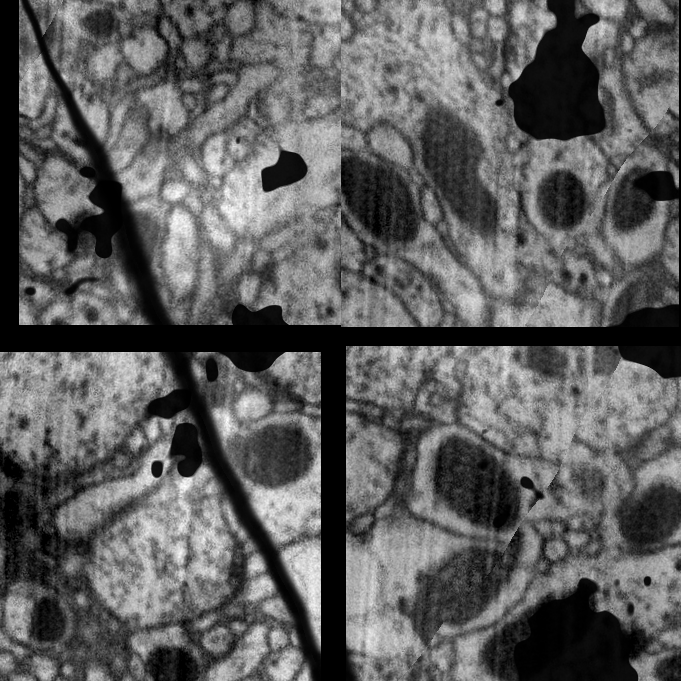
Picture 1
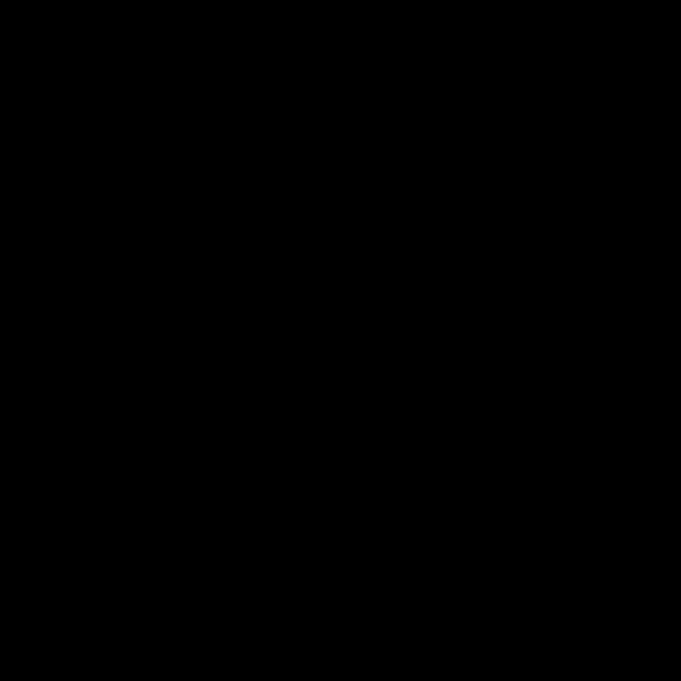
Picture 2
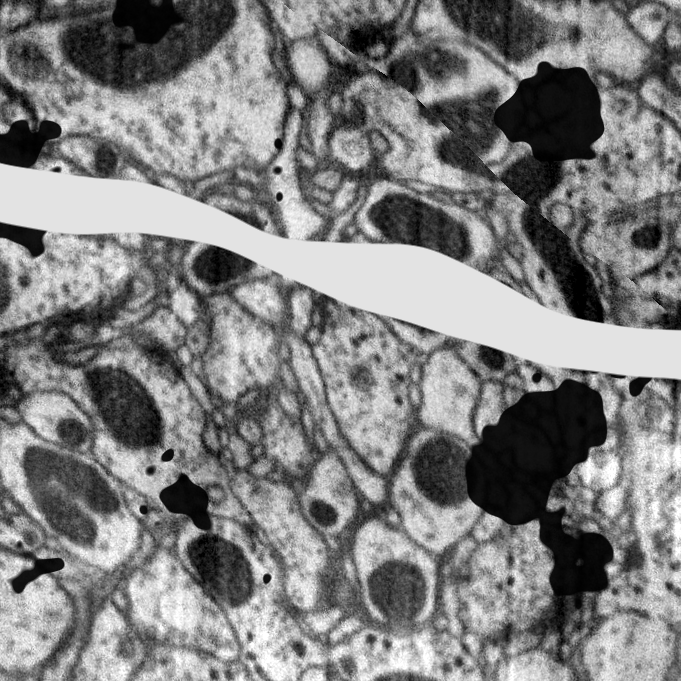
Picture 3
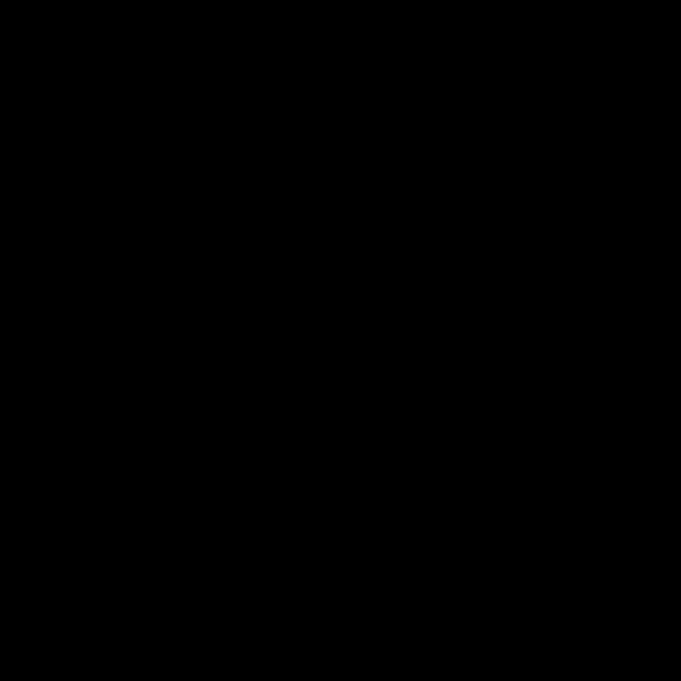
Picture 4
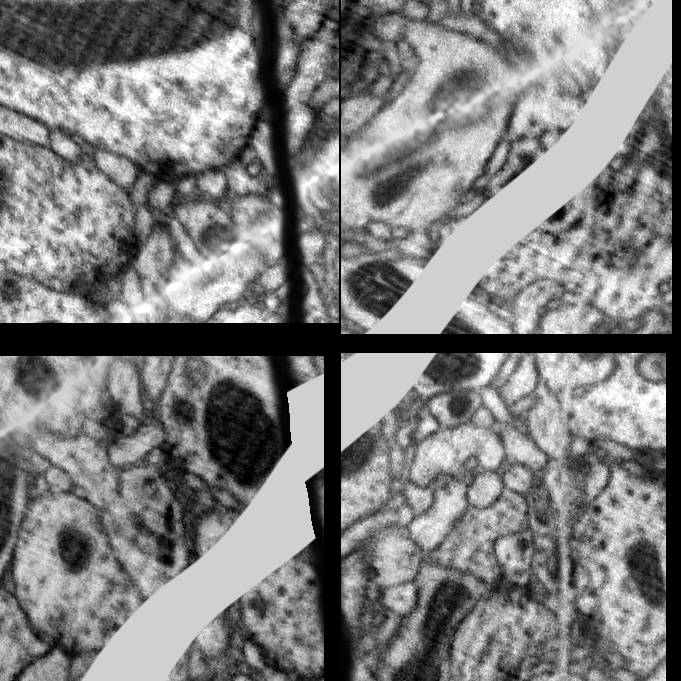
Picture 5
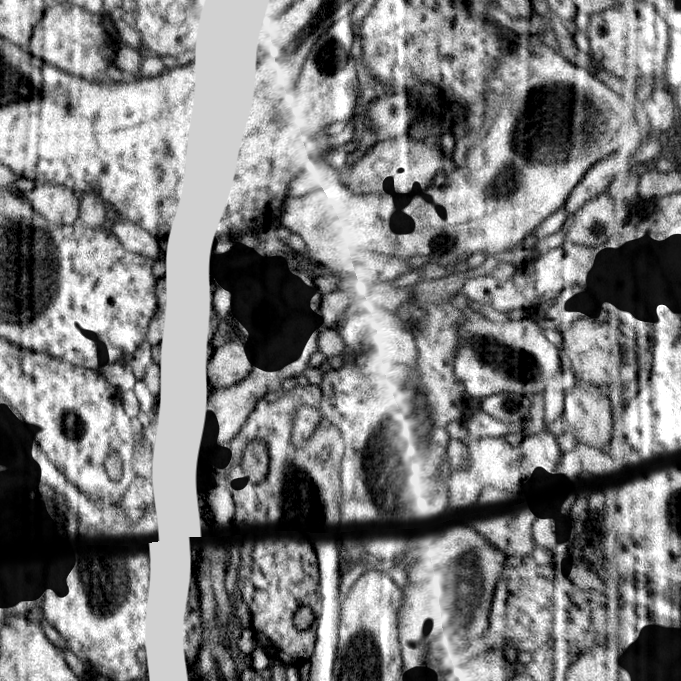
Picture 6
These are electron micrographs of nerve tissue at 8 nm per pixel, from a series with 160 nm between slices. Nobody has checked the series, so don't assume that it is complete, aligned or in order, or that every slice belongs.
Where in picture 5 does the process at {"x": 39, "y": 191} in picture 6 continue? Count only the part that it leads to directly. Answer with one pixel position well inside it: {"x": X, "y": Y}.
{"x": 8, "y": 123}

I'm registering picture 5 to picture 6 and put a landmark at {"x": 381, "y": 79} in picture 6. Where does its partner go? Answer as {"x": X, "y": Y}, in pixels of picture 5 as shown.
{"x": 294, "y": 42}

